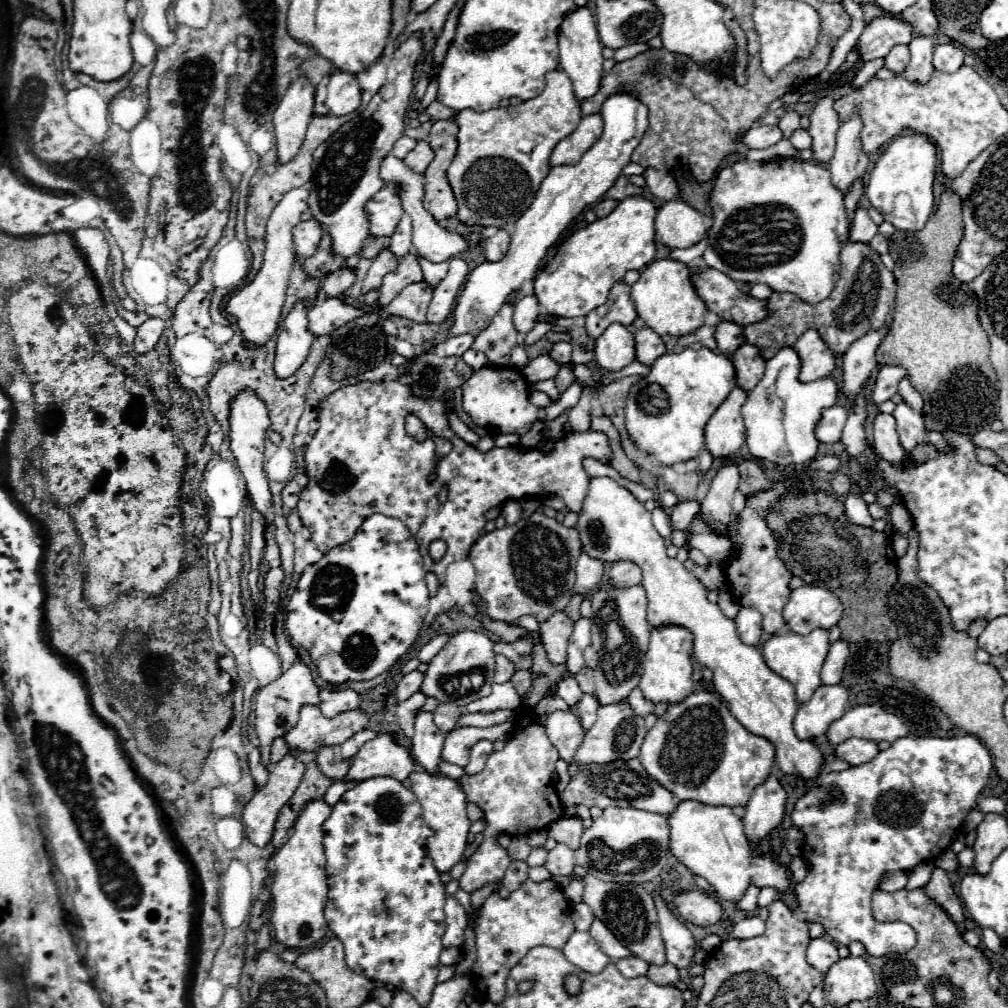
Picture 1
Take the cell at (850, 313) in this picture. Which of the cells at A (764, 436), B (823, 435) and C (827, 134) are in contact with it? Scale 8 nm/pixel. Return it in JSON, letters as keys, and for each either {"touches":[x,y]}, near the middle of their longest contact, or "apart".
{"A":{"touches":[779,350]},"B":"apart","C":"apart"}

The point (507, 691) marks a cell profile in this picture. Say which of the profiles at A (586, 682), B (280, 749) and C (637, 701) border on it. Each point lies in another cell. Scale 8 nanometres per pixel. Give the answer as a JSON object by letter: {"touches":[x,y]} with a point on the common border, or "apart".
{"A":"apart","B":"apart","C":"apart"}

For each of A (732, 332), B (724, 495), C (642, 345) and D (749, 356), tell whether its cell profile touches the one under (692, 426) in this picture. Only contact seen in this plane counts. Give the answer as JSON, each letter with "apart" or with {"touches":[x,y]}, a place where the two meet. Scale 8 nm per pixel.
{"A":{"touches":[723,353]},"B":"apart","C":{"touches":[659,357]},"D":{"touches":[735,370]}}

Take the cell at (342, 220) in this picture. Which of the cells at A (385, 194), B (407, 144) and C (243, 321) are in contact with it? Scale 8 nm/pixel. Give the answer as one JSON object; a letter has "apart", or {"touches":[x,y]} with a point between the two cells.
{"A":{"touches":[368,210]},"B":{"touches":[395,142]},"C":{"touches":[308,197]}}

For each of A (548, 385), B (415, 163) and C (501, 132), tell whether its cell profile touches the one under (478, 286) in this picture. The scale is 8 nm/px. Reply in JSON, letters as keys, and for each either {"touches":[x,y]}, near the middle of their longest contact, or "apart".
{"A":"apart","B":"apart","C":{"touches":[533,198]}}

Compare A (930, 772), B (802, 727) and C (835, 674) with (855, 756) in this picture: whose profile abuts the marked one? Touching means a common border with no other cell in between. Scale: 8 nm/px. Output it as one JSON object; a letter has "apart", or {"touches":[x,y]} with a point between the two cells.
{"A":{"touches":[866,761]},"B":"apart","C":"apart"}

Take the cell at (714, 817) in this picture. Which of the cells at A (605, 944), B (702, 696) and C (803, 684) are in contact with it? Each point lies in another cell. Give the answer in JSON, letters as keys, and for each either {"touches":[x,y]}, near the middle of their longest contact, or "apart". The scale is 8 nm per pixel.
{"A":"apart","B":{"touches":[706,803]},"C":"apart"}

